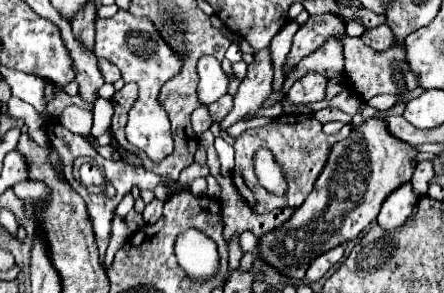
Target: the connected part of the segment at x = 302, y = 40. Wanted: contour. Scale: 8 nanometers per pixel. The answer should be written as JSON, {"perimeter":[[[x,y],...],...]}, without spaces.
{"perimeter":[[[316,16],[314,20],[308,18],[304,26],[294,36],[292,50],[286,56],[286,66],[296,66],[304,56],[312,54],[316,48],[320,48],[328,36],[342,36],[344,24],[336,16]]]}

